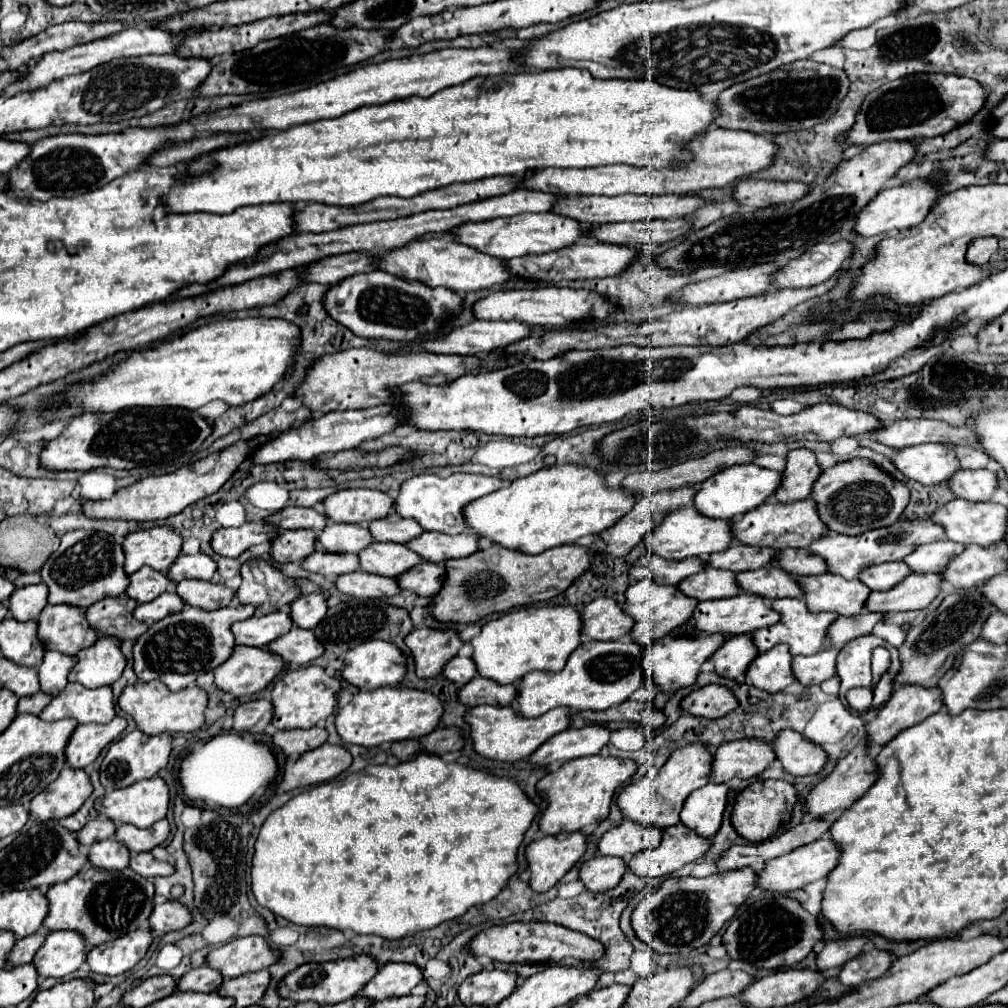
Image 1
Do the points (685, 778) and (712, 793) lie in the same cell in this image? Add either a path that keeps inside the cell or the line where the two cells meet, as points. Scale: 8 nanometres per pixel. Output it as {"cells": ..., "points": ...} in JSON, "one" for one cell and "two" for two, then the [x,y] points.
{"cells":"two","points":[[680,822],[680,813],[682,812],[684,801],[690,796],[692,791],[707,785],[710,781]]}

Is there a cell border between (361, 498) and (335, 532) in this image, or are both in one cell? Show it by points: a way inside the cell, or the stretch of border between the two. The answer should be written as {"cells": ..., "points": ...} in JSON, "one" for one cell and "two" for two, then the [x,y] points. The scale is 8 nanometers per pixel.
{"cells":"two","points":[[328,521],[343,524],[347,523],[366,525]]}

